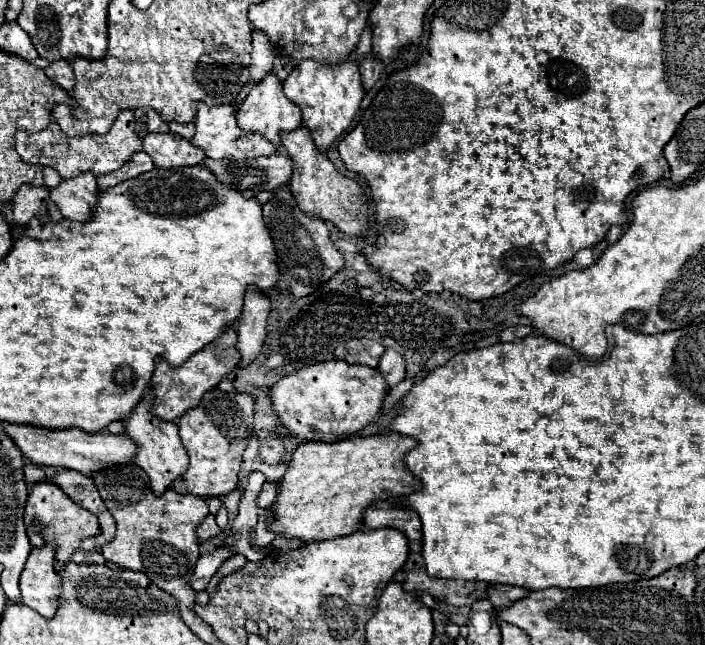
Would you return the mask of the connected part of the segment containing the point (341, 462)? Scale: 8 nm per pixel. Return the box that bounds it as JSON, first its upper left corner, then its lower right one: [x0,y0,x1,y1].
[270,432,422,542]

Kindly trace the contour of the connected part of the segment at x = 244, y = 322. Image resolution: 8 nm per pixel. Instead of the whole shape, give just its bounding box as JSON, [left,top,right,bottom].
[236,288,270,368]

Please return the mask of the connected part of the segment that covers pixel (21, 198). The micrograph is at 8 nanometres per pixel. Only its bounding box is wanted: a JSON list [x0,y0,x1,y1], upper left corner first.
[12,184,50,228]

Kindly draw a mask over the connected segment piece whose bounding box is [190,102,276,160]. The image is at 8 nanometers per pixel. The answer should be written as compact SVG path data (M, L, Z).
M200 102L196 122L194 122L196 124L196 134L190 142L194 146L202 148L204 154L208 158L214 158L214 160L222 160L222 158L252 160L252 158L276 152L274 144L270 144L260 134L250 134L250 132L244 132L242 128L238 128L236 126L236 114L232 114L232 112L234 112L232 106L206 106L204 102Z

